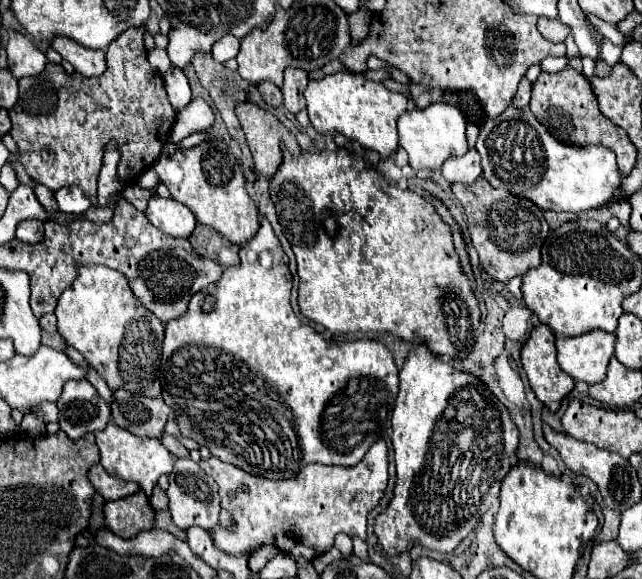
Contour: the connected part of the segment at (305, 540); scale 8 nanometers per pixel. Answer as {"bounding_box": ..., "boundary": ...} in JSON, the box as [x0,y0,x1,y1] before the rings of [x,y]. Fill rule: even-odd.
{"bounding_box":[199,440,389,560],"boundary":[[[377,440],[365,458],[353,468],[309,464],[291,480],[259,478],[241,472],[237,466],[221,462],[215,456],[201,460],[199,466],[219,484],[219,494],[223,498],[221,506],[229,510],[235,520],[235,528],[213,528],[211,538],[219,550],[227,554],[241,554],[255,546],[273,544],[295,558],[303,556],[307,560],[327,552],[339,532],[349,536],[355,534],[365,540],[367,514],[381,502],[389,480],[385,440]],[[243,484],[247,486],[247,492],[237,492],[235,496],[229,494],[229,490],[243,490]]]}

